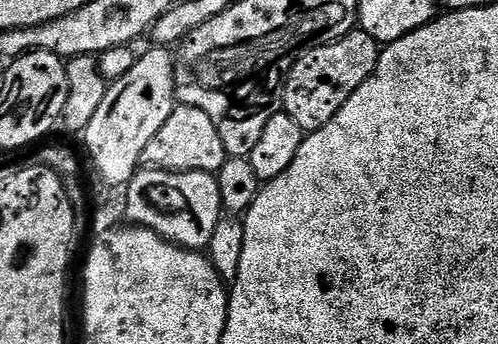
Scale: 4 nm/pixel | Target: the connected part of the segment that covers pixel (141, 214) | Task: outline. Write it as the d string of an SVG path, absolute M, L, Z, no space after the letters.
M146 166L138 169L128 186L124 188L125 215L130 224L146 227L156 235L163 236L178 247L188 247L190 251L201 251L208 248L215 227L223 218L219 181L212 171L164 171L158 167Z

